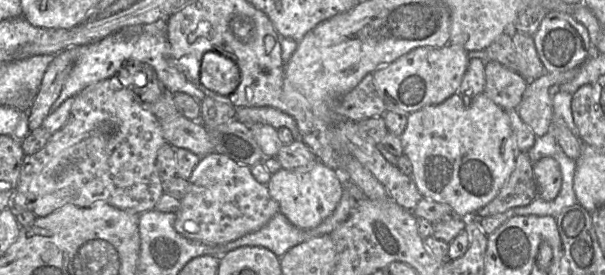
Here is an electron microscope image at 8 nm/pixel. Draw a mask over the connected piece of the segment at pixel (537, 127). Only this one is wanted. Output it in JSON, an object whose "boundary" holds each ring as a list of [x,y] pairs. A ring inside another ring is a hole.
{"boundary":[[[546,73],[528,82],[517,111],[536,137],[543,136],[552,129],[554,122],[552,98],[557,91],[559,88],[551,88]]]}

